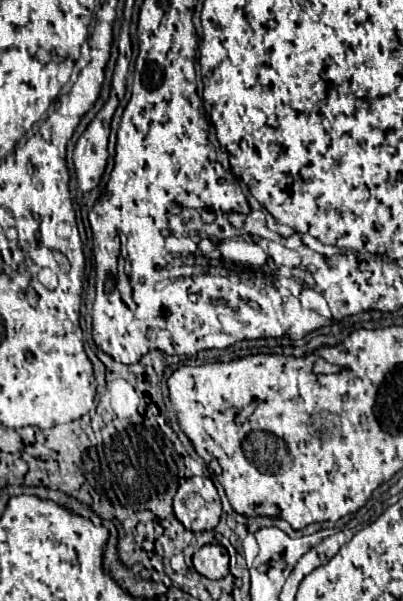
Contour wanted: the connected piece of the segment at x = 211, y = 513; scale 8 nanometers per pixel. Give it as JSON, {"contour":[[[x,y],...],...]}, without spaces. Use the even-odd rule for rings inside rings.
{"contour":[[[192,476],[182,482],[174,496],[174,514],[186,530],[214,530],[220,522],[222,504],[212,480],[206,476]]]}

